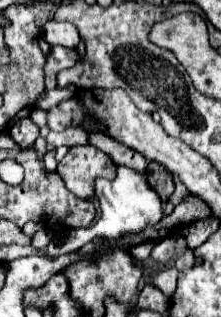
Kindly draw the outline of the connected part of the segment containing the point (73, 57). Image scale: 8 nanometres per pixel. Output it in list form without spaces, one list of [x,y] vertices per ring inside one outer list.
[[[53,46],[51,54],[47,56],[45,62],[45,88],[53,90],[57,88],[57,72],[61,72],[63,68],[71,68],[79,62],[77,52],[65,46]]]

